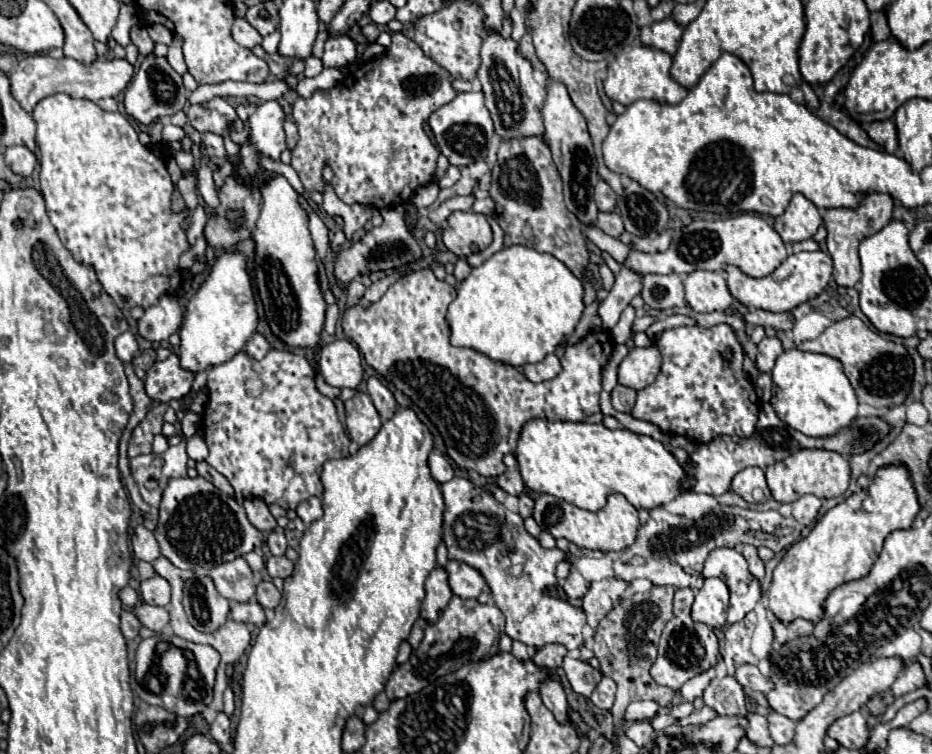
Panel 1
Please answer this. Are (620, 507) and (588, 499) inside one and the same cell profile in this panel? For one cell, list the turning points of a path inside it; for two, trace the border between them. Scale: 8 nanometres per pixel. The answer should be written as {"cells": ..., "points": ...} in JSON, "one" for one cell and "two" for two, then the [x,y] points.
{"cells":"two","points":[[540,494],[553,495],[553,497],[564,499],[567,503],[576,505],[579,509],[595,512],[605,507],[609,495],[620,493],[638,510]]}

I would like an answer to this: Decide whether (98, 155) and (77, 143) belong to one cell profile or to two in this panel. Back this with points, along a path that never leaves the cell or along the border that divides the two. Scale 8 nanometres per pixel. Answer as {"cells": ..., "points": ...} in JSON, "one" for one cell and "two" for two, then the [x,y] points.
{"cells":"one","points":[[87,153]]}

